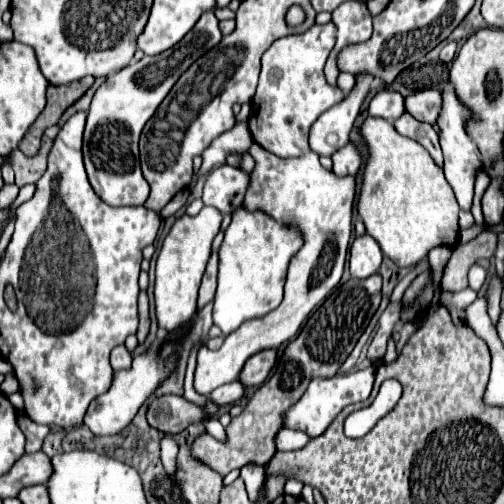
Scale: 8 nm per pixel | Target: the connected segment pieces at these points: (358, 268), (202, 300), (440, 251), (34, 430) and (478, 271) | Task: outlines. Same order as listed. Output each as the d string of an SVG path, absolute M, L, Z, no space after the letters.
M364 234L350 246L350 274L352 278L368 278L378 272L382 264L382 252L378 242Z
M218 254L210 256L202 286L200 286L200 296L198 296L198 310L202 310L208 302L214 300L214 292L216 292L216 272L218 272Z
M436 246L436 248L428 254L430 270L432 270L432 274L436 276L436 282L438 282L438 284L440 284L440 276L442 276L442 272L444 272L448 260L450 260L450 248L446 248L446 246Z
M18 412L18 426L22 428L24 436L26 436L26 452L40 452L42 450L42 442L48 436L50 428L48 426L40 426L36 422L32 422L30 418L26 418L22 412Z
M474 264L472 268L470 268L470 274L468 274L468 280L470 280L470 288L474 288L476 292L484 286L484 282L486 282L486 270L482 268L482 266L478 266L478 264Z

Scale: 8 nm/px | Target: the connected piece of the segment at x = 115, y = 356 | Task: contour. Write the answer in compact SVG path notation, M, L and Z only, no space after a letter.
M118 346L118 348L112 350L112 354L110 354L110 364L112 364L112 368L114 368L116 372L132 366L132 356L130 356L130 352L126 350L126 346Z

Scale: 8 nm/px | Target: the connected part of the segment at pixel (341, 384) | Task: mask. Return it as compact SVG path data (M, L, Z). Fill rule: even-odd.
M370 366L370 368L364 368L364 370L358 370L358 372L350 372L350 374L340 374L340 376L334 376L334 378L314 378L308 386L308 390L304 392L304 396L286 412L286 418L284 418L284 426L286 428L296 428L296 430L304 430L308 432L312 438L320 436L328 426L330 422L348 406L348 404L356 404L356 402L362 402L370 396L370 390L372 390L372 384L374 384L374 374L376 374L376 368Z

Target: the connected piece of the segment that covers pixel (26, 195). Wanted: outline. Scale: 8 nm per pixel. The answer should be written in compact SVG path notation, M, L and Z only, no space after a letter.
M28 184L20 188L16 200L12 203L12 209L15 210L20 204L32 198L36 190L36 184Z

